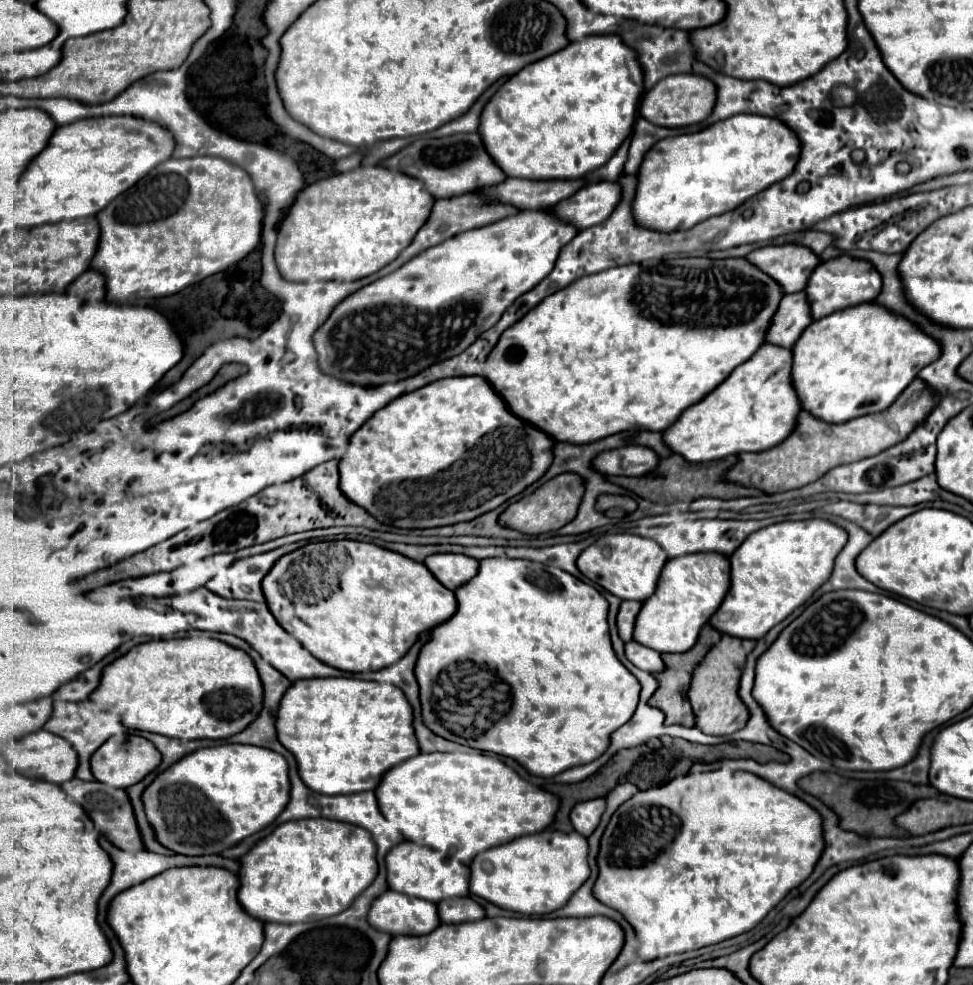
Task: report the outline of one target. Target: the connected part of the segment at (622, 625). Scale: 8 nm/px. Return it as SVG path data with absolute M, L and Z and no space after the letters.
M621 601L619 613L617 613L617 631L625 643L633 639L633 625L635 625L635 617L637 617L639 609L641 609L641 603Z

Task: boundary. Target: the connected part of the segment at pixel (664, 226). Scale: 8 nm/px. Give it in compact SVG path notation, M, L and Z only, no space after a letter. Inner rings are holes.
M737 115L725 121L717 121L697 133L661 139L645 153L641 167L637 171L637 189L631 203L633 221L637 223L637 227L651 229L657 233L691 229L709 217L733 211L749 197L785 179L793 171L797 157L799 157L797 135L785 123L761 115Z

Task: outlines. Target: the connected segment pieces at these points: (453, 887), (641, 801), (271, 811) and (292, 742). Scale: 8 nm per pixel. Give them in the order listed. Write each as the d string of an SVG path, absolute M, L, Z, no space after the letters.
M403 841L389 855L385 857L385 867L387 867L387 885L389 889L409 895L409 897L419 897L425 901L441 901L449 897L465 897L469 895L469 867L441 855L439 851L433 851L429 847L417 845L413 841Z
M717 769L709 773L687 773L683 777L675 777L663 787L639 791L611 815L605 833L601 837L601 847L597 855L599 877L593 885L593 895L597 901L613 907L621 915L625 915L625 919L629 919L629 925L637 931L637 953L641 955L641 959L653 961L657 957L667 957L675 953L701 949L705 945L715 945L753 929L793 887L797 887L811 875L817 859L821 857L821 851L823 851L823 835L819 813L811 809L805 801L797 799L795 795L789 795L787 791L777 789L765 779L759 779L757 775L745 771L731 773L725 769Z
M217 745L203 747L185 755L181 763L173 763L143 791L141 795L145 815L155 831L155 839L177 855L219 855L237 845L241 839L261 831L273 823L289 801L289 775L287 761L269 749L255 745Z
M353 677L299 679L291 683L285 699L281 699L281 711L277 711L277 737L297 759L297 771L303 783L309 785L311 791L321 791L323 795L371 791L387 769L419 753L413 731L413 711L403 691L389 683L361 681Z

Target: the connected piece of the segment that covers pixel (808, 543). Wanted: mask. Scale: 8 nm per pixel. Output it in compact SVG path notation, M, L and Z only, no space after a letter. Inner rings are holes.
M807 519L807 521L781 521L763 527L735 549L729 557L731 563L731 587L719 607L709 619L711 627L719 633L741 637L741 639L761 639L771 627L789 617L799 605L803 605L831 575L833 561L841 547L847 543L847 533L827 519Z

